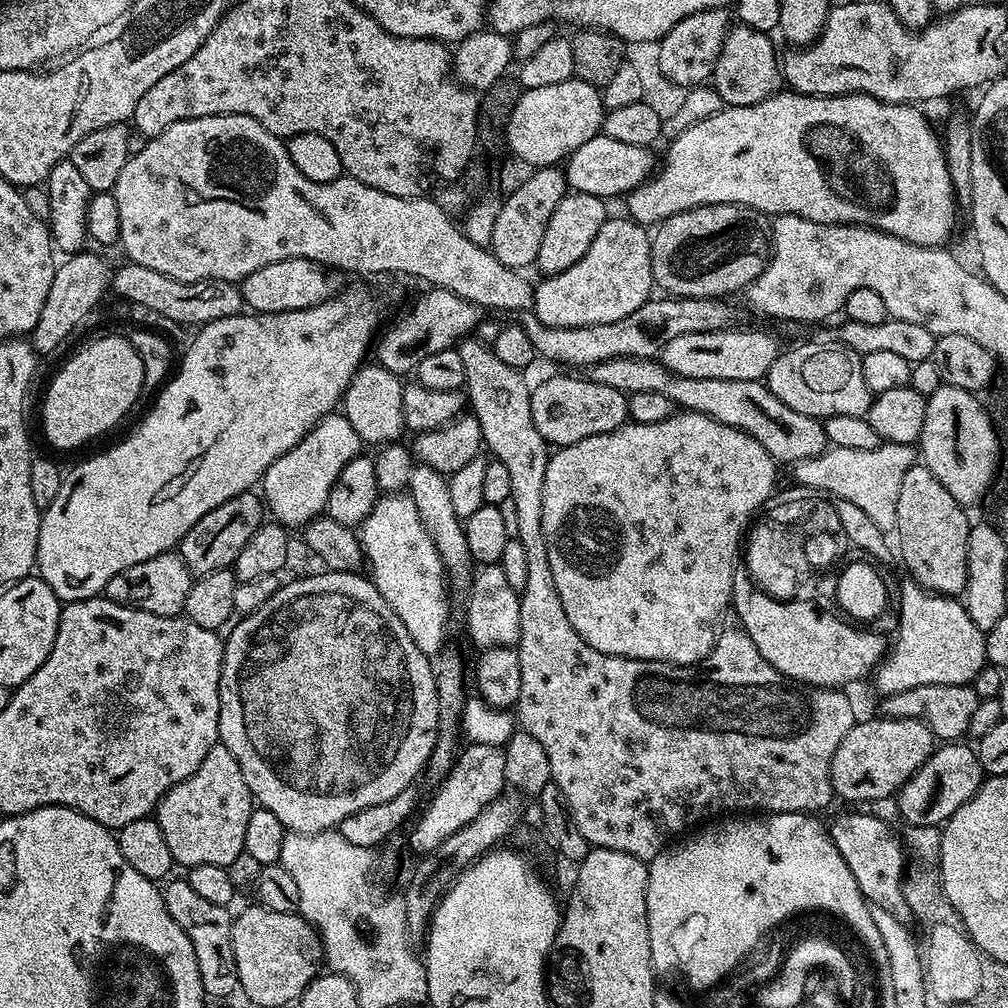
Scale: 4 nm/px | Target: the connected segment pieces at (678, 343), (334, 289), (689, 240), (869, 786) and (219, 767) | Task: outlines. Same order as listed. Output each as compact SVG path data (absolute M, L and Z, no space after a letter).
M733 326L714 330L706 334L682 334L679 338L670 338L660 351L659 361L665 364L674 374L682 374L682 378L718 378L719 380L759 380L767 377L770 366L779 358L782 345L768 332L760 328L740 328Z
M290 258L282 262L270 262L270 266L262 266L262 270L254 270L254 274L239 281L239 286L245 305L253 313L274 314L302 310L331 300L345 287L344 280L345 277L341 273L329 270L322 264L316 264L313 260Z
M707 204L679 212L655 225L650 239L653 285L672 298L728 298L731 292L743 293L748 285L763 274L772 250L770 224L765 213L743 208L740 204Z
M861 719L842 738L832 759L832 791L844 800L884 800L895 797L901 786L928 761L934 751L931 728L921 720Z
M217 742L202 758L202 766L190 774L182 782L178 782L162 797L160 803L156 805L154 819L162 830L162 838L166 838L166 846L170 846L170 854L181 869L187 870L194 866L203 864L213 864L227 868L238 854L244 852L246 842L246 826L250 823L250 814L254 807L252 792L246 786L246 778L242 778L242 766L238 766L238 758L226 750L226 746Z

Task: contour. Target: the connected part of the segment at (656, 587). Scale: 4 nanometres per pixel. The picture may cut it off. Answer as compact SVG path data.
M687 410L677 411L657 424L629 422L621 428L582 438L582 442L557 447L549 455L546 486L542 486L542 534L546 538L546 554L550 554L554 586L558 586L562 610L566 610L570 626L574 626L580 637L602 654L625 656L631 660L661 660L678 665L699 664L706 659L716 645L720 615L729 611L732 602L734 570L738 567L736 555L741 555L742 541L754 517L777 491L776 468L777 461L766 454L766 446L750 434L726 426L706 414Z

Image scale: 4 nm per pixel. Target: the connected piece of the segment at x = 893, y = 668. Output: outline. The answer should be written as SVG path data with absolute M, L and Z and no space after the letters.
M911 578L905 581L900 588L900 629L896 632L896 641L893 644L891 641L890 651L874 673L879 695L886 697L902 690L914 690L914 686L919 684L971 684L986 663L984 633L974 626L974 622L970 622L970 614L959 599L930 592Z

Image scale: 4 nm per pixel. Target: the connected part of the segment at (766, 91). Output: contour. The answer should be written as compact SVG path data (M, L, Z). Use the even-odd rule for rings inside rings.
M737 23L729 27L728 36L722 42L722 54L718 54L711 78L716 93L724 99L727 107L754 106L781 91L782 64L778 56L776 60L772 39L769 33L750 30L745 24Z

